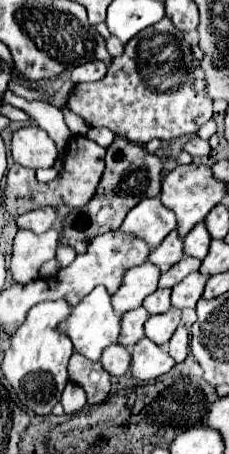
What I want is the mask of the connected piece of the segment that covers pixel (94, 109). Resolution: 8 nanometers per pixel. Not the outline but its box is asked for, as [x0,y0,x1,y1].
[68,17,212,143]

